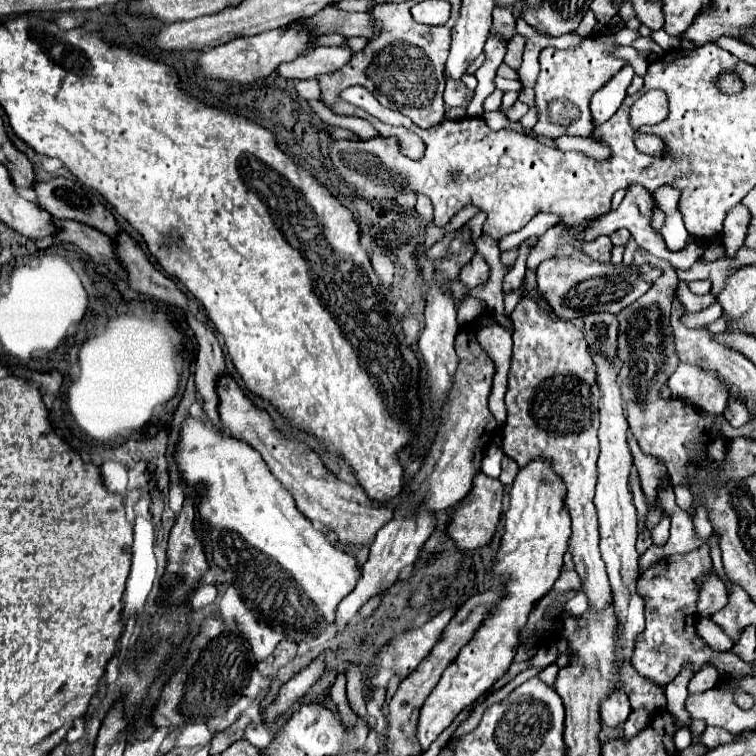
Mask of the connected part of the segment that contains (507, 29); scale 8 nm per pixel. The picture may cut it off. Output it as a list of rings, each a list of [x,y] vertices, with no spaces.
[[[494,7],[492,12],[492,27],[490,31],[502,35],[504,39],[510,39],[516,31],[514,31],[514,15],[507,7]]]

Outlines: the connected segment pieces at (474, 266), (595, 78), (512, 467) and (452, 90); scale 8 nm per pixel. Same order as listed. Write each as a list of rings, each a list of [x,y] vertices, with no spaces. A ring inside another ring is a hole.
[[[474,255],[470,265],[466,263],[460,273],[458,273],[458,279],[456,283],[462,283],[464,287],[468,289],[474,289],[476,285],[482,285],[488,281],[488,275],[490,275],[490,267],[486,265],[486,261],[480,257],[480,255]]]
[[[600,35],[596,37],[588,37],[584,39],[576,49],[556,49],[556,47],[546,47],[542,49],[540,53],[540,75],[536,79],[536,85],[534,85],[534,93],[536,93],[536,109],[538,109],[538,123],[534,125],[534,131],[538,135],[544,135],[544,137],[560,137],[560,135],[580,136],[586,138],[592,138],[594,131],[594,122],[592,120],[590,111],[590,97],[600,89],[604,87],[624,65],[626,61],[622,59],[616,59],[610,55],[612,47],[616,43],[612,43],[610,39],[604,39]],[[574,113],[581,113],[580,117],[574,120]]]
[[[504,459],[502,461],[502,475],[500,475],[500,481],[504,483],[504,485],[510,485],[512,481],[514,481],[514,477],[518,475],[518,465],[512,461],[512,459]]]
[[[446,78],[446,87],[444,90],[443,99],[447,108],[467,108],[473,94],[474,91],[469,90],[461,80],[452,81],[452,79]]]

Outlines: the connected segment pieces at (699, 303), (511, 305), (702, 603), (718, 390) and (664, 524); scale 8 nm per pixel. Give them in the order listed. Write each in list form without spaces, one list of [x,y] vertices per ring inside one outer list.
[[[682,279],[678,281],[676,291],[678,291],[680,301],[686,305],[686,309],[688,309],[688,311],[700,311],[700,309],[704,309],[704,307],[708,307],[708,305],[712,305],[712,303],[714,303],[714,297],[712,297],[712,295],[702,295],[702,297],[698,297],[698,295],[690,293],[690,291],[688,291],[686,281],[682,281]]]
[[[525,279],[522,282],[522,285],[516,289],[516,291],[512,291],[510,294],[506,294],[504,296],[504,304],[505,304],[505,315],[510,317],[511,313],[515,309],[516,305],[520,302],[520,296],[525,289]]]
[[[716,571],[702,575],[698,579],[698,601],[696,601],[698,613],[704,617],[714,615],[714,611],[720,611],[726,605],[726,595],[728,595],[726,585],[716,575]]]
[[[680,363],[668,379],[668,387],[674,397],[698,405],[704,411],[724,413],[728,407],[725,385],[720,383],[716,373],[698,371],[688,363]]]
[[[664,513],[662,521],[651,531],[653,543],[657,546],[665,545],[670,536],[670,518],[667,513]]]

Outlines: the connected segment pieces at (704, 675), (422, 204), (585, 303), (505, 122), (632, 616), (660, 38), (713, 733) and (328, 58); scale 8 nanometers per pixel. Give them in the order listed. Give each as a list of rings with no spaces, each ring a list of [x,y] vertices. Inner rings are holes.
[[[706,663],[706,665],[702,665],[702,669],[692,677],[692,681],[690,681],[690,685],[688,685],[688,691],[690,691],[690,693],[702,693],[702,691],[714,687],[716,683],[718,683],[718,669],[716,669],[716,665]]]
[[[418,195],[416,211],[418,211],[418,215],[422,215],[420,219],[424,221],[425,226],[433,224],[434,213],[432,213],[432,203],[430,203],[430,199],[428,199],[428,197],[424,197],[424,195]]]
[[[552,257],[540,263],[536,269],[536,283],[538,293],[550,305],[552,313],[564,321],[572,321],[580,315],[600,311],[618,315],[622,309],[626,309],[630,303],[634,303],[640,295],[644,295],[650,289],[650,283],[638,279],[632,269],[626,269],[622,265],[612,267],[608,263],[598,261],[580,261],[574,257]],[[582,281],[590,281],[592,291],[576,291],[576,287],[582,285]]]
[[[499,111],[484,112],[482,118],[486,121],[487,125],[494,131],[500,129],[512,129],[520,134],[524,134],[527,129],[524,129],[519,121],[510,121]]]
[[[590,351],[596,369],[598,369],[598,387],[600,387],[600,457],[598,457],[598,485],[594,505],[598,511],[600,523],[600,553],[606,563],[606,571],[612,585],[614,605],[622,623],[618,643],[622,645],[622,657],[630,659],[634,637],[644,627],[644,601],[636,593],[636,579],[638,571],[638,551],[636,551],[636,507],[632,503],[632,493],[628,489],[628,475],[632,469],[632,455],[626,443],[628,435],[628,421],[624,415],[620,391],[616,385],[616,367],[606,359],[606,355]]]
[[[664,29],[654,31],[654,33],[652,33],[652,39],[654,39],[664,51],[672,51],[672,49],[678,49],[678,47],[680,47],[680,37],[668,35]]]
[[[710,727],[702,733],[702,743],[712,749],[712,747],[718,747],[722,743],[730,743],[730,739],[734,739],[734,735],[730,735],[728,731],[724,729],[718,729],[718,727]]]
[[[314,47],[306,55],[294,61],[280,63],[276,69],[278,77],[284,79],[314,79],[322,73],[332,73],[350,61],[352,51],[346,47]]]

